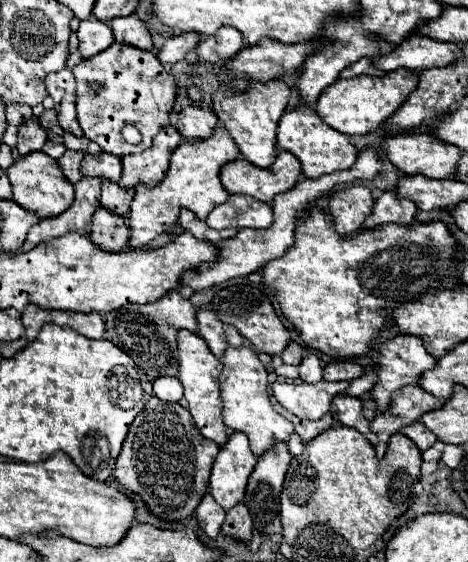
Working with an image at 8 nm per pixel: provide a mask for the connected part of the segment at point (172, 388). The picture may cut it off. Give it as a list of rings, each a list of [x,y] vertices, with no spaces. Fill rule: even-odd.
[[[162,376],[162,378],[154,380],[154,394],[164,402],[180,402],[184,388],[182,388],[178,378]]]

